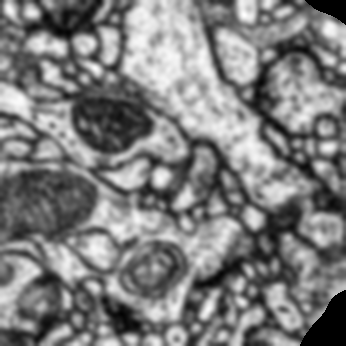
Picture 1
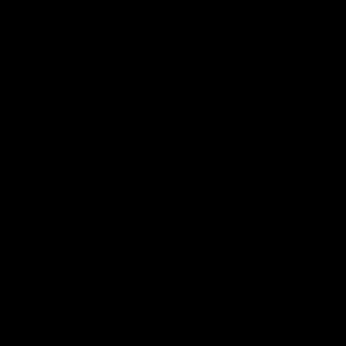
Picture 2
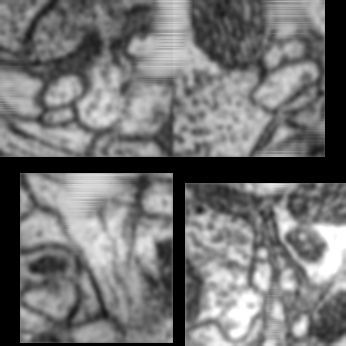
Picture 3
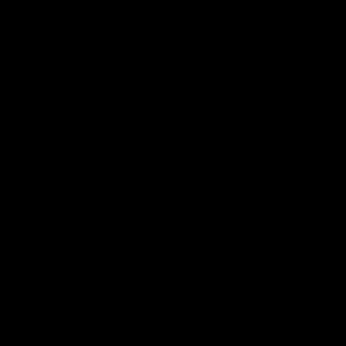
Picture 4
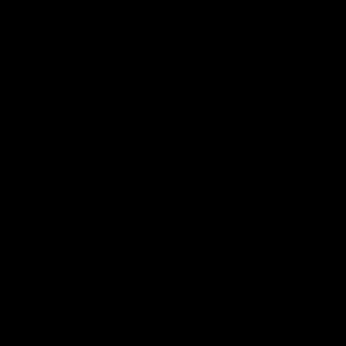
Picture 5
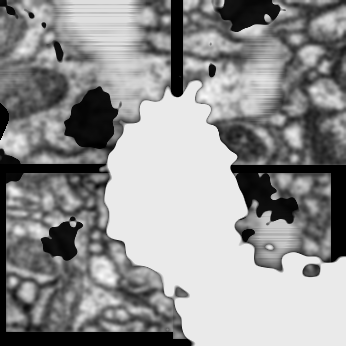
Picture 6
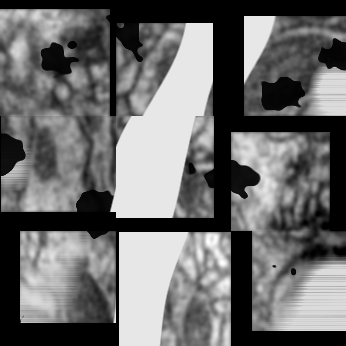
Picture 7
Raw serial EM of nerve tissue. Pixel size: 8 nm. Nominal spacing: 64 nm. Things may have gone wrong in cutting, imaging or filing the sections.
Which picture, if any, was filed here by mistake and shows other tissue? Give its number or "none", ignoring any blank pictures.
3

